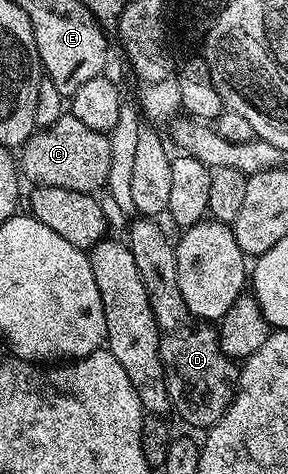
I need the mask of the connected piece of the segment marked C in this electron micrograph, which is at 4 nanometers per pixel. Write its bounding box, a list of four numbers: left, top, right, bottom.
[17,114,111,193]

